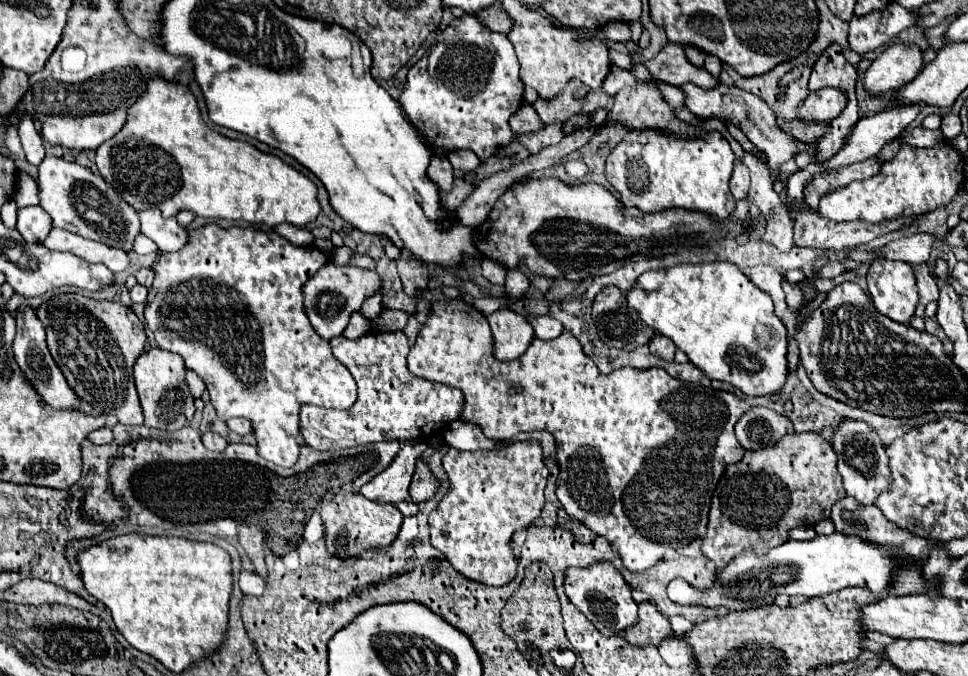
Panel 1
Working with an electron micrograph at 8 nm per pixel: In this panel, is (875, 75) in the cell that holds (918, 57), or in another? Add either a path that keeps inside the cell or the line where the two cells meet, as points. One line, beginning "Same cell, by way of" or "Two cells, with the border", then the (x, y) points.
Same cell, by way of (896, 68), (883, 66)

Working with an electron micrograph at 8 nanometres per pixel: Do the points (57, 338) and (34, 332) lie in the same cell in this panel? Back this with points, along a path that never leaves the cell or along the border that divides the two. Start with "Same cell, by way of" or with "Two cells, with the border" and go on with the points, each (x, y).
Two cells, with the border (35, 309), (36, 316), (44, 325), (48, 350), (54, 362), (56, 362), (62, 374), (66, 377), (68, 386), (78, 394), (81, 400)

